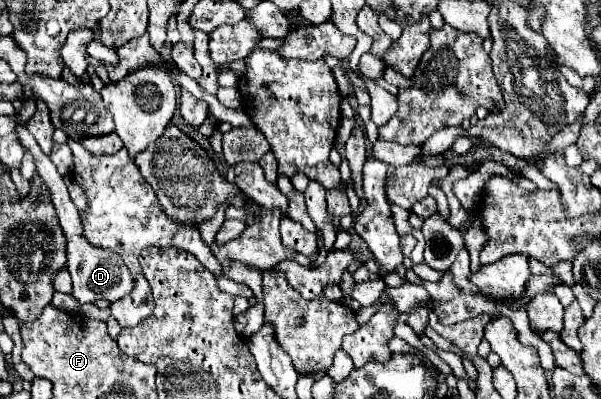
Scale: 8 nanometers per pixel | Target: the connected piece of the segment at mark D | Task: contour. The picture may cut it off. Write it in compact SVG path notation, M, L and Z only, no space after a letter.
M16 126L16 134L22 142L22 146L26 150L30 150L36 158L36 166L38 166L38 174L44 178L44 182L48 184L50 192L52 192L52 202L58 210L58 218L60 218L60 226L64 230L64 236L68 240L68 272L72 276L74 282L74 290L72 296L78 300L79 303L95 303L102 298L110 300L109 302L116 302L120 298L124 298L126 294L132 292L134 288L134 278L130 274L130 270L126 268L126 264L120 260L120 256L112 250L104 250L100 246L88 244L88 240L84 238L84 228L82 228L82 220L78 216L78 210L74 206L74 202L68 196L68 188L62 180L62 176L58 174L56 166L50 162L50 158L40 150L40 146L36 144L36 140L28 134L26 126Z

